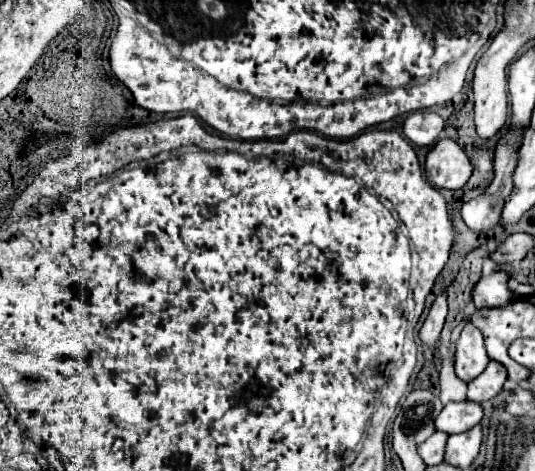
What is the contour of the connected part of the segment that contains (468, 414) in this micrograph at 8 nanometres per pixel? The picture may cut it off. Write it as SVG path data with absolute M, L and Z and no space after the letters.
M470 400L464 402L450 402L444 406L440 416L434 420L436 430L446 434L466 432L482 420L482 406Z

